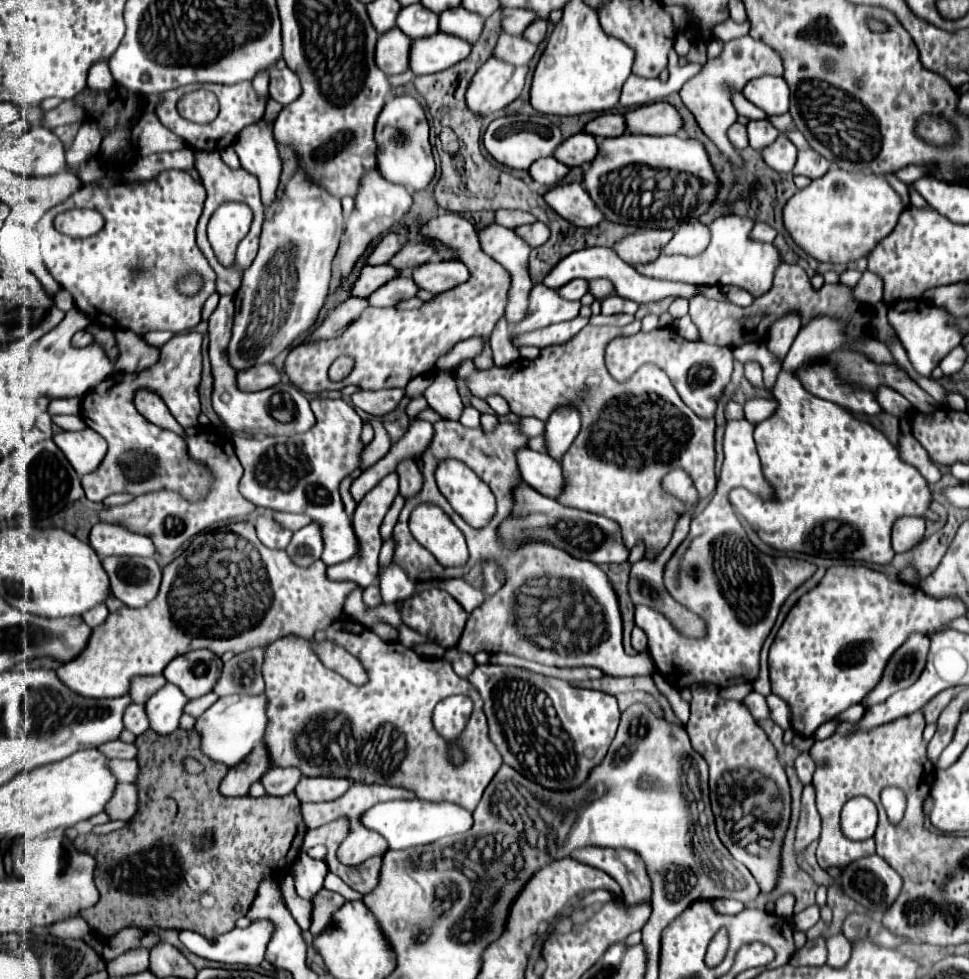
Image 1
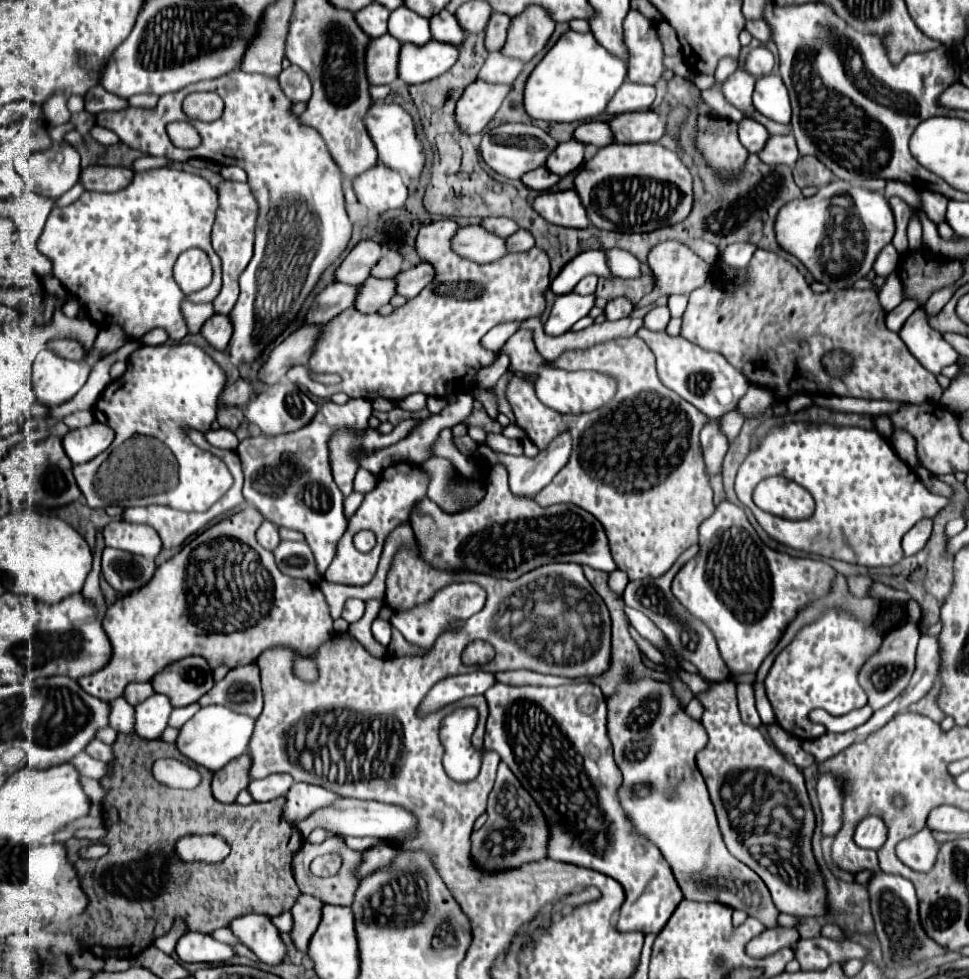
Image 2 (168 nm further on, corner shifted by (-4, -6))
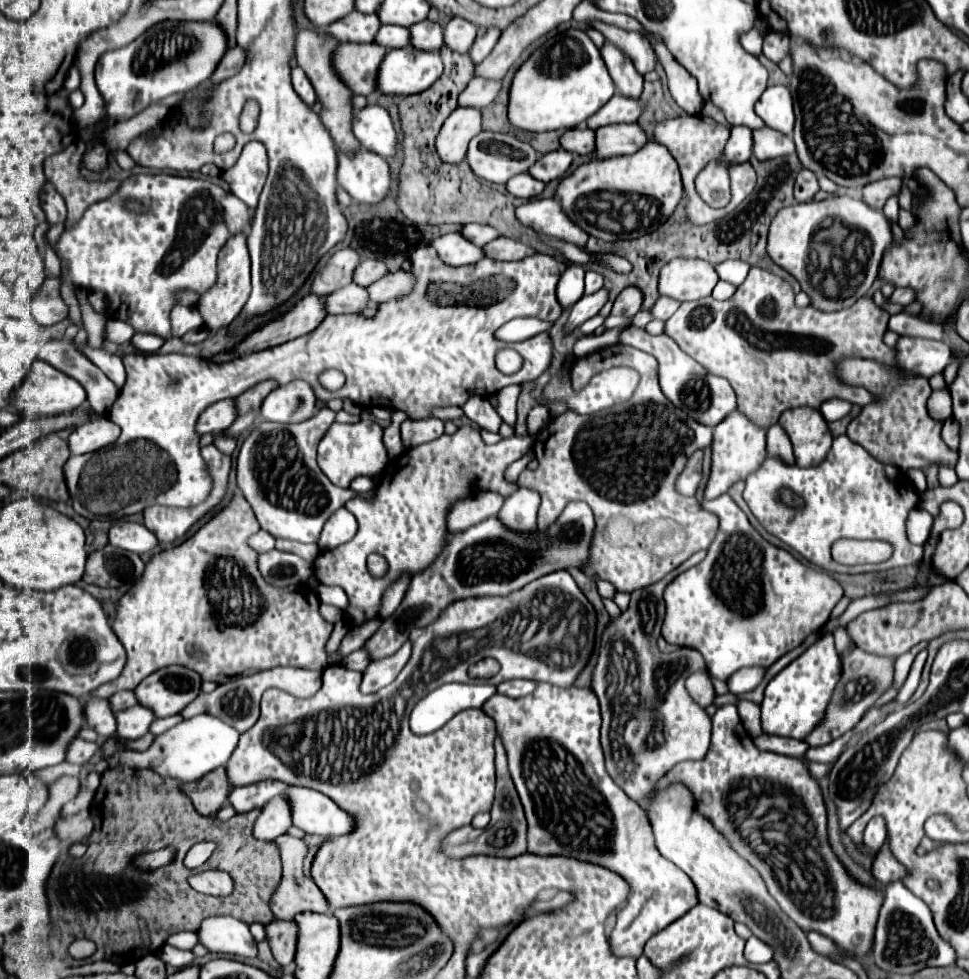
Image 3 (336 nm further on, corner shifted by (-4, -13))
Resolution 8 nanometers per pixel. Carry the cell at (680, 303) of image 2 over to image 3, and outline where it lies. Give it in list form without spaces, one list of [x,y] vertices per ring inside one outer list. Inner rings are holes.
[[[660,296],[660,298],[656,300],[656,304],[652,306],[650,314],[652,314],[656,320],[668,320],[668,318],[678,310],[678,306],[680,306],[678,300],[674,300],[674,298],[670,298],[670,296]]]

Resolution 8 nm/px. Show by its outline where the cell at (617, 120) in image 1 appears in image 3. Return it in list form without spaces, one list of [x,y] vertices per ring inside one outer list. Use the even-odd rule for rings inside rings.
[[[590,128],[566,130],[560,138],[560,146],[568,152],[592,156],[594,154],[594,130],[590,130]]]

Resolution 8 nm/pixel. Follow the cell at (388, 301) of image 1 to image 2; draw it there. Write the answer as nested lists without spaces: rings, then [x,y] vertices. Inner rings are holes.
[[[368,277],[362,285],[362,291],[360,291],[354,307],[362,313],[378,313],[378,309],[382,305],[388,305],[394,295],[396,295],[394,279]]]

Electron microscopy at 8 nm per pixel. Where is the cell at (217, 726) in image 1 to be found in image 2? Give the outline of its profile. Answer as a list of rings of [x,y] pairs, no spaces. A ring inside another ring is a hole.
[[[208,705],[208,707],[202,707],[180,729],[176,745],[194,763],[198,763],[198,765],[202,765],[206,769],[218,771],[226,763],[230,763],[232,759],[236,759],[238,755],[242,755],[242,753],[248,751],[248,743],[250,743],[254,725],[256,725],[256,719],[252,719],[248,715],[230,711],[228,707],[222,707],[222,705]]]

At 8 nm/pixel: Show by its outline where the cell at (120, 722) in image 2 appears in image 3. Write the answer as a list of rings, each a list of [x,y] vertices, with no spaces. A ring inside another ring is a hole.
[[[86,698],[84,702],[84,714],[86,714],[86,726],[96,730],[100,736],[110,738],[116,734],[116,722],[114,712],[110,710],[108,700],[100,698]]]

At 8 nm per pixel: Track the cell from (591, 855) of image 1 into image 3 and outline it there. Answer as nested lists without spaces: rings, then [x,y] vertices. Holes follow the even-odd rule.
[[[538,682],[538,690],[534,690],[530,696],[508,698],[494,694],[494,698],[490,698],[490,702],[482,706],[482,710],[490,718],[494,718],[508,754],[510,774],[528,820],[528,850],[594,862],[626,878],[626,882],[630,884],[630,896],[628,905],[618,912],[618,924],[610,934],[610,950],[616,956],[638,958],[652,934],[666,928],[698,904],[698,894],[690,878],[656,850],[652,826],[646,812],[632,798],[628,798],[606,774],[604,754],[600,748],[602,718],[596,694],[590,688],[560,688]]]

